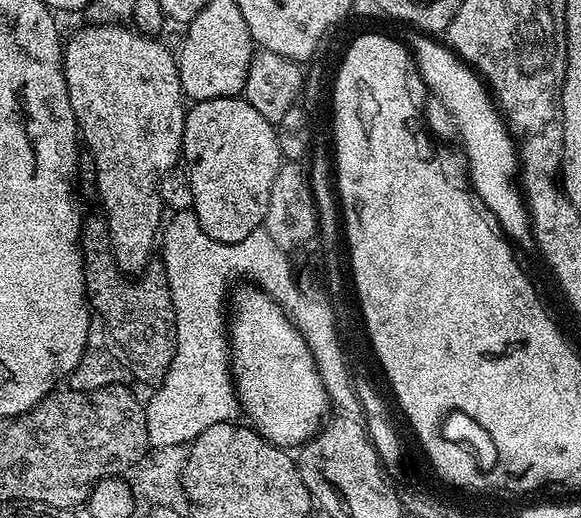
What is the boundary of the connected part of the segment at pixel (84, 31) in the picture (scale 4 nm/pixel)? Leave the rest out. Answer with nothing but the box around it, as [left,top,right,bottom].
[62,23,186,275]

